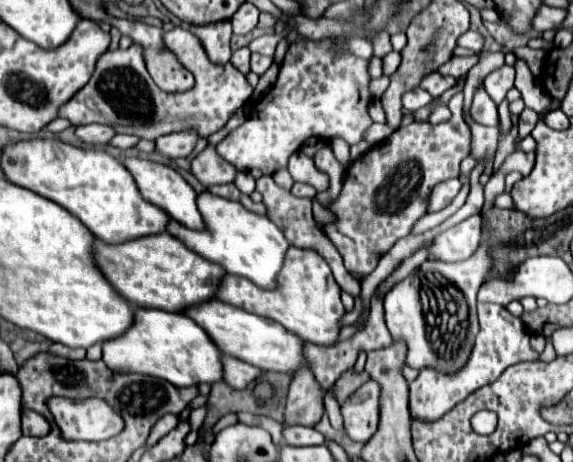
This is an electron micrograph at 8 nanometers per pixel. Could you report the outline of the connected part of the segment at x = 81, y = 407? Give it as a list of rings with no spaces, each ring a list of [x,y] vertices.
[[[50,397],[48,399],[48,409],[60,429],[60,435],[66,441],[104,441],[114,435],[118,435],[124,429],[122,417],[108,405],[104,399],[98,397],[88,397],[88,399],[68,399],[68,397]]]

